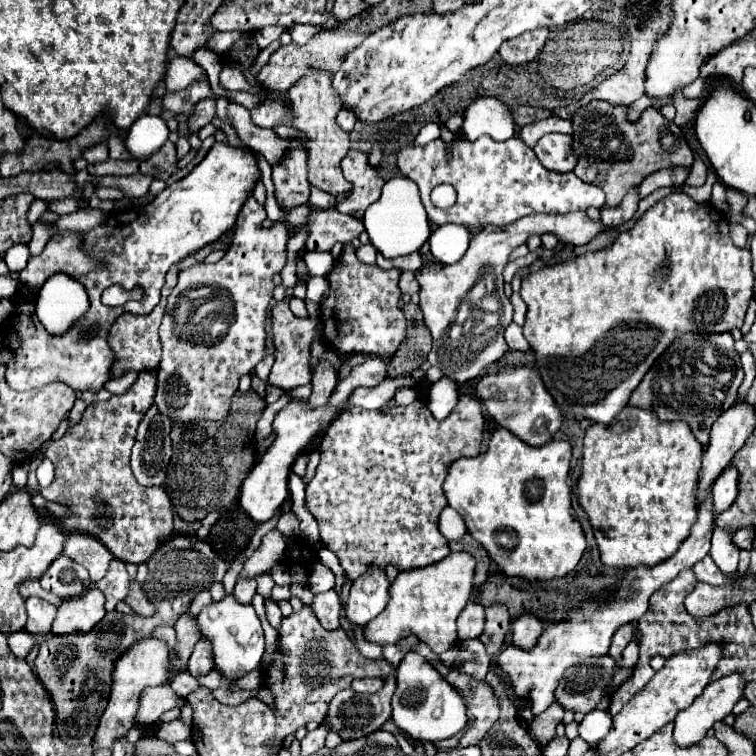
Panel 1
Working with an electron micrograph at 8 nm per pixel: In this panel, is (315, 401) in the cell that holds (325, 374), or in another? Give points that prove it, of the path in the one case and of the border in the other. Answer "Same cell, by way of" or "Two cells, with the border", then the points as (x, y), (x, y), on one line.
Same cell, by way of (319, 388)

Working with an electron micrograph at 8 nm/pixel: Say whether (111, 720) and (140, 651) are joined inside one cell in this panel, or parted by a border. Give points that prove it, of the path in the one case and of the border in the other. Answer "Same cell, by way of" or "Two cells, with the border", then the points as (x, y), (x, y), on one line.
Same cell, by way of (121, 703), (132, 687)

